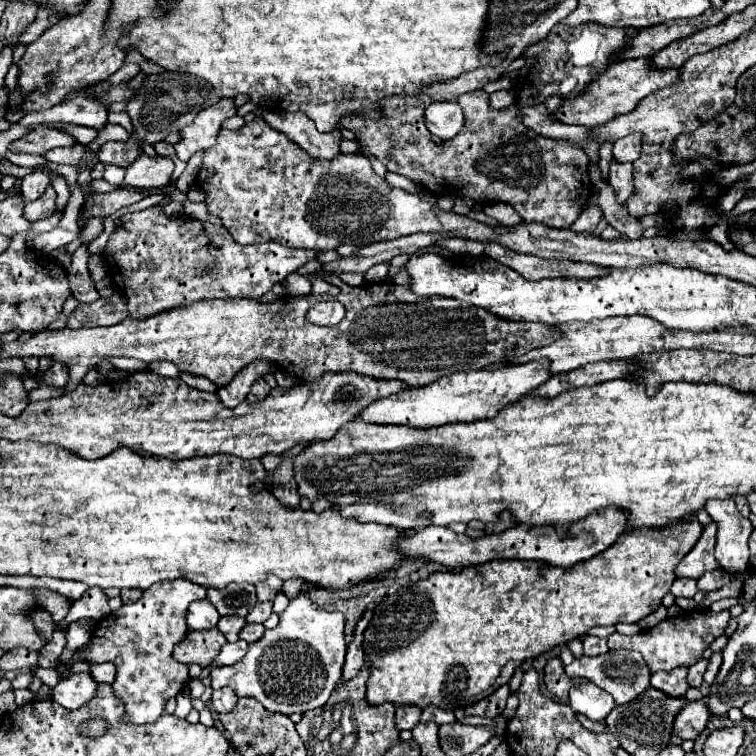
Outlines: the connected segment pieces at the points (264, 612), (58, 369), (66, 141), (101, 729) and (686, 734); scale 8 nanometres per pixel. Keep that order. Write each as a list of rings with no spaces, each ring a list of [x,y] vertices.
[[[256,602],[254,608],[246,616],[246,622],[248,624],[254,624],[254,622],[262,624],[264,620],[268,620],[270,614],[272,614],[272,602]]]
[[[54,362],[46,372],[44,372],[44,382],[48,384],[48,386],[56,386],[56,388],[64,388],[66,386],[66,382],[68,382],[68,370],[62,366],[62,364],[58,364],[58,362]]]
[[[34,126],[24,138],[14,140],[10,144],[12,152],[28,152],[28,154],[44,154],[52,148],[58,146],[74,146],[76,140],[60,130],[54,128],[44,128],[44,126]]]
[[[101,718],[96,720],[88,720],[84,726],[82,726],[82,736],[102,736],[107,731],[107,724]]]
[[[702,700],[686,702],[686,708],[682,708],[682,712],[678,712],[678,716],[674,718],[672,736],[678,736],[682,740],[696,740],[706,728],[708,718],[710,718],[710,712]]]

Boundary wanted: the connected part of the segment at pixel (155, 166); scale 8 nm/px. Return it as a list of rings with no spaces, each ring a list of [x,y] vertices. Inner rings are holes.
[[[142,154],[126,168],[126,186],[130,188],[164,188],[174,172],[174,162],[166,156]]]

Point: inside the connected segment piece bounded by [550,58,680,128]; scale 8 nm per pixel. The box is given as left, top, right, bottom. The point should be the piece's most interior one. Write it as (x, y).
(623, 85)

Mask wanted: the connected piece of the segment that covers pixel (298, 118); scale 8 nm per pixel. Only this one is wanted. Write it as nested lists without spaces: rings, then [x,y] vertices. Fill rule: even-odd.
[[[254,108],[264,122],[278,130],[284,132],[292,142],[296,142],[302,150],[306,150],[312,158],[334,158],[340,152],[340,132],[328,132],[322,134],[316,130],[314,122],[304,114],[304,112],[272,112],[272,110],[262,110]]]

